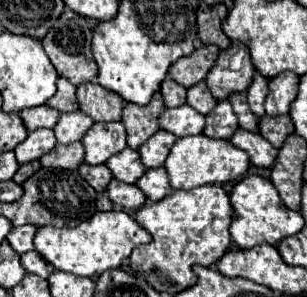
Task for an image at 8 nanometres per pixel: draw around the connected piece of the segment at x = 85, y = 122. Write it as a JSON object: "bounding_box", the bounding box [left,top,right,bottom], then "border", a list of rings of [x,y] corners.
{"bounding_box":[55,111,93,143],"border":[[[81,111],[73,113],[61,113],[59,123],[55,125],[55,137],[59,143],[75,143],[81,141],[81,137],[89,131],[93,125],[93,119],[89,115],[83,115]]]}

